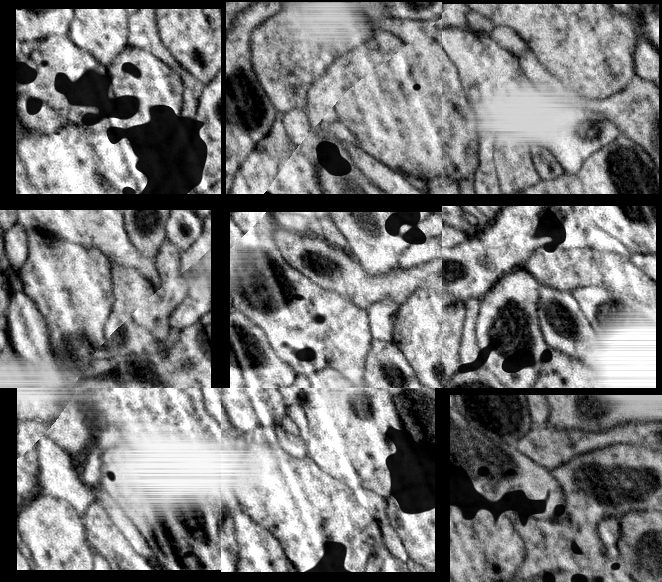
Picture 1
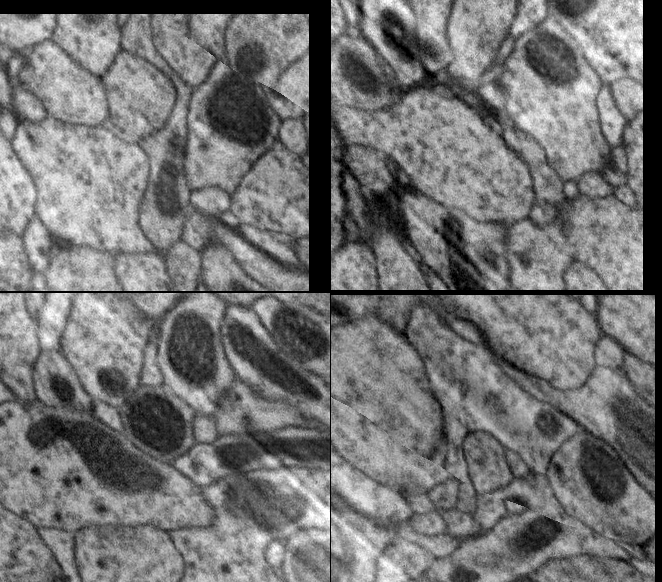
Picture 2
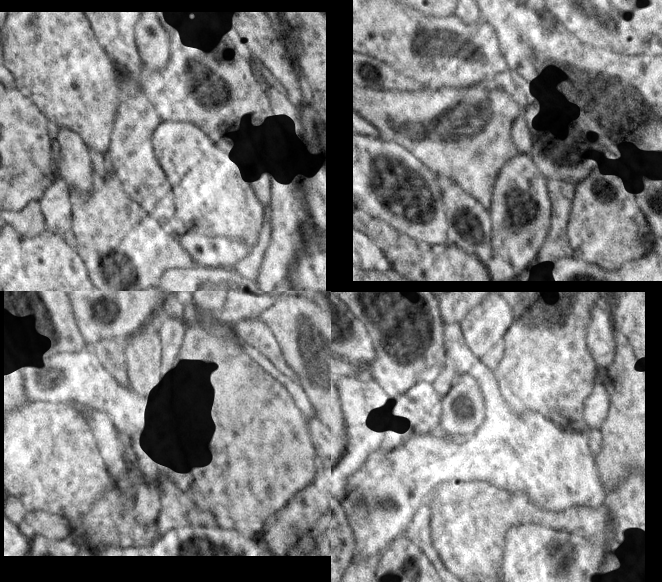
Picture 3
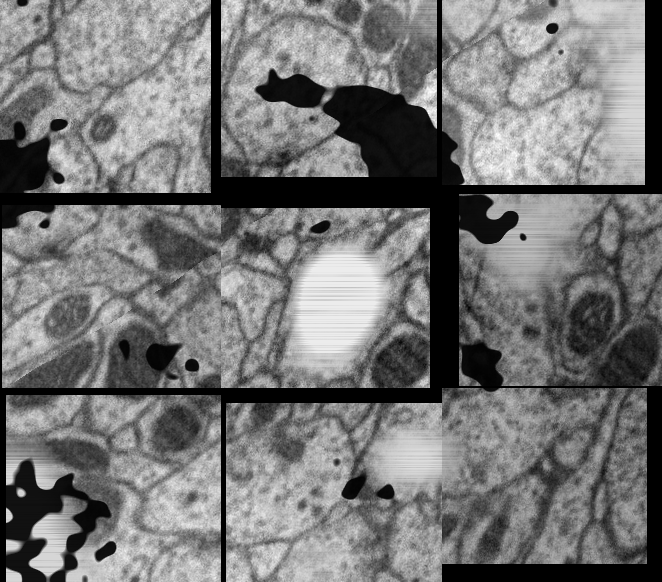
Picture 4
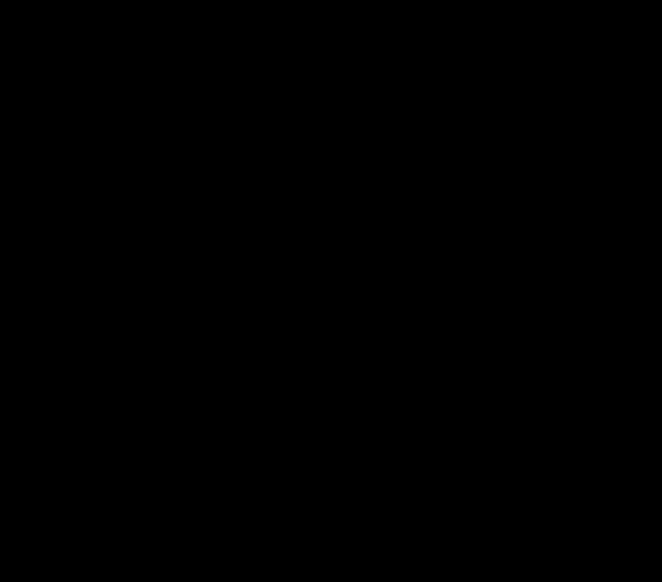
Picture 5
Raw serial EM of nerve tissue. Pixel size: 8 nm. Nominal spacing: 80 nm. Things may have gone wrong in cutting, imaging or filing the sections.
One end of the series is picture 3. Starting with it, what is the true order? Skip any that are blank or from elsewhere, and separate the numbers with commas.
3, 1, 2, 4

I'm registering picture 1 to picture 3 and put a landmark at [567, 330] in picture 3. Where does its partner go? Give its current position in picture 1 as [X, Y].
[53, 320]

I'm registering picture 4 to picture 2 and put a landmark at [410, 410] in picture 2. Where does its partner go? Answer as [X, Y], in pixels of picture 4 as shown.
[241, 98]

